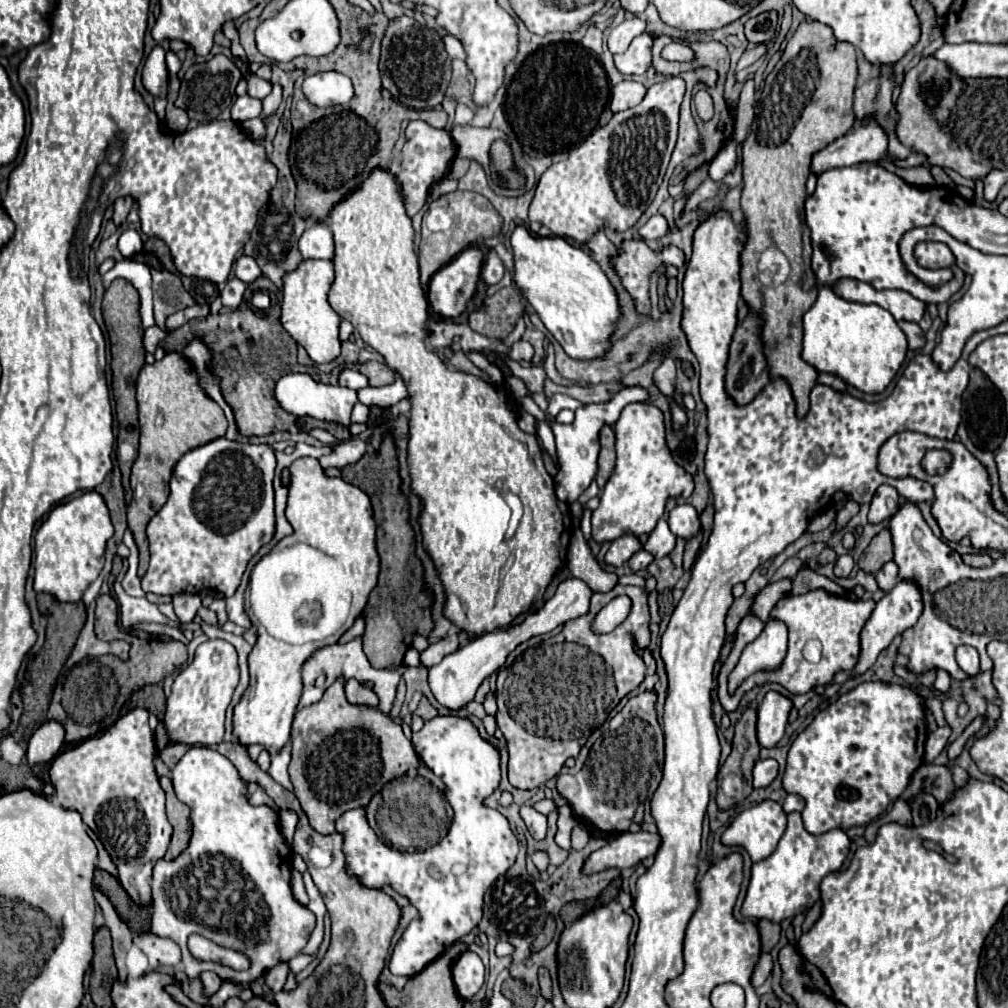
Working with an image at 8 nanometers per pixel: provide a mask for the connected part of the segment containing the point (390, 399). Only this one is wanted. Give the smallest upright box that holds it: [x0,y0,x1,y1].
[357,378,407,408]

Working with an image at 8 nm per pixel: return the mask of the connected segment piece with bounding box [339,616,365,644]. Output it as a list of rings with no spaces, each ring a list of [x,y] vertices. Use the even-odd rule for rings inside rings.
[[[363,616],[361,618],[357,618],[355,622],[353,622],[353,626],[339,638],[339,644],[345,644],[345,642],[351,642],[353,638],[357,638],[357,636],[361,636],[363,634],[363,630],[365,630],[365,620],[363,620]]]

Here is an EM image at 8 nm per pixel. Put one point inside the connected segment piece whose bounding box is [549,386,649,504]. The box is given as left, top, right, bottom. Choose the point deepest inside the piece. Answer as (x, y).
(577, 443)

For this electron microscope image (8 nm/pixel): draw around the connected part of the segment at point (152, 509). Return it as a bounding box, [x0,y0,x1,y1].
[127,352,227,578]

